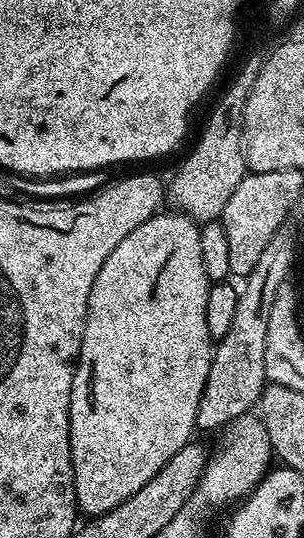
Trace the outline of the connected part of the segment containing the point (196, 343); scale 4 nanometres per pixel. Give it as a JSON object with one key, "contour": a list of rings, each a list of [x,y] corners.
{"contour":[[[160,212],[154,214],[145,224],[133,228],[109,257],[101,264],[101,272],[97,272],[97,280],[93,280],[93,288],[89,292],[89,304],[87,305],[87,319],[85,320],[85,332],[79,349],[79,361],[75,364],[75,375],[73,376],[73,388],[69,400],[69,444],[71,445],[71,467],[73,468],[73,484],[75,485],[75,497],[73,499],[76,507],[83,510],[87,516],[104,514],[117,504],[125,504],[133,492],[141,492],[185,444],[192,441],[197,427],[197,408],[201,404],[201,396],[205,384],[209,380],[209,368],[211,367],[211,355],[213,353],[213,339],[209,332],[209,323],[205,321],[205,300],[209,300],[209,291],[212,283],[205,272],[205,263],[201,260],[201,226],[195,219],[187,214],[178,212]]]}

